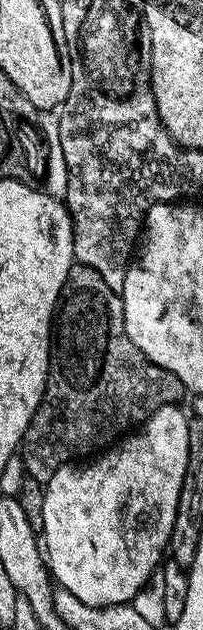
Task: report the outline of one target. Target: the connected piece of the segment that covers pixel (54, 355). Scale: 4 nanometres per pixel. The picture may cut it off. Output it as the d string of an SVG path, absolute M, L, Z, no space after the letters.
M74 262L73 268L67 273L67 281L63 281L63 289L53 313L45 392L21 439L19 458L24 466L24 474L39 483L49 483L60 467L112 444L118 437L149 419L155 409L172 403L180 404L181 398L186 398L186 395L183 381L179 381L175 373L152 363L133 346L131 337L127 337L120 294L112 291L107 281L95 273L95 269Z

